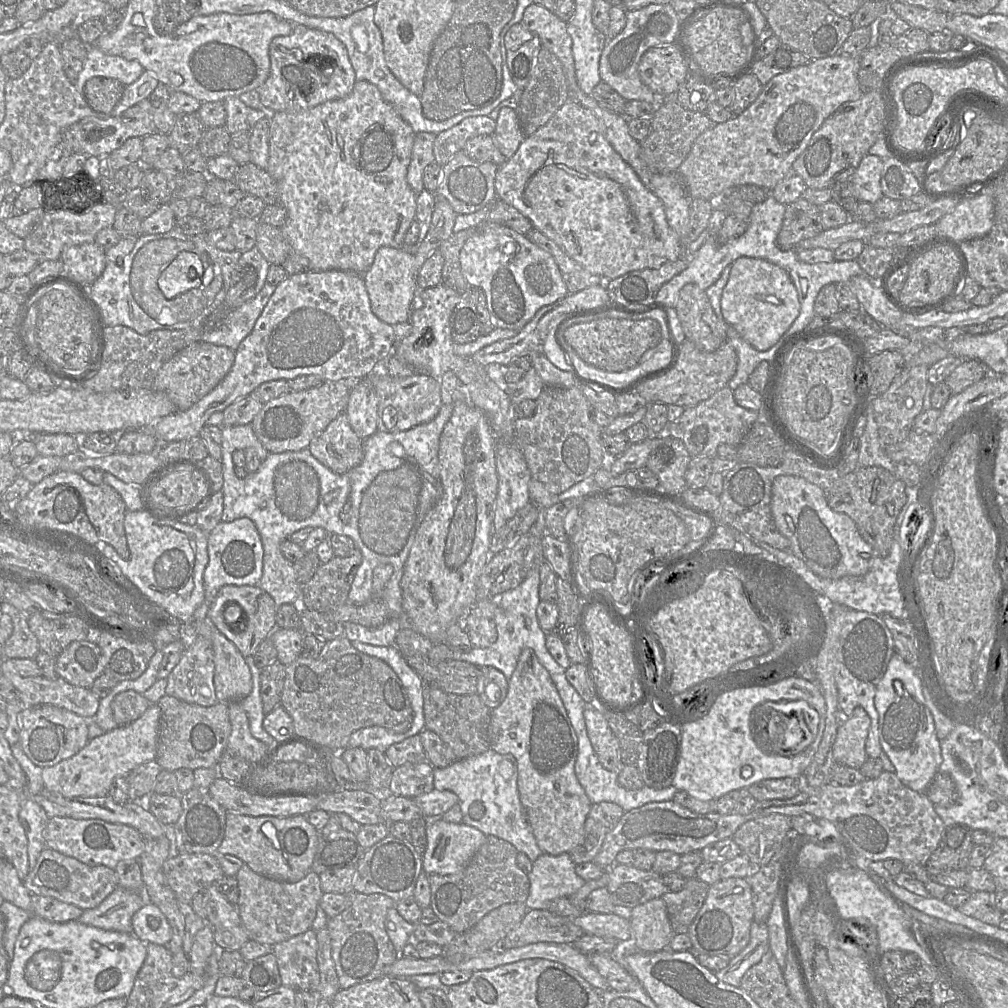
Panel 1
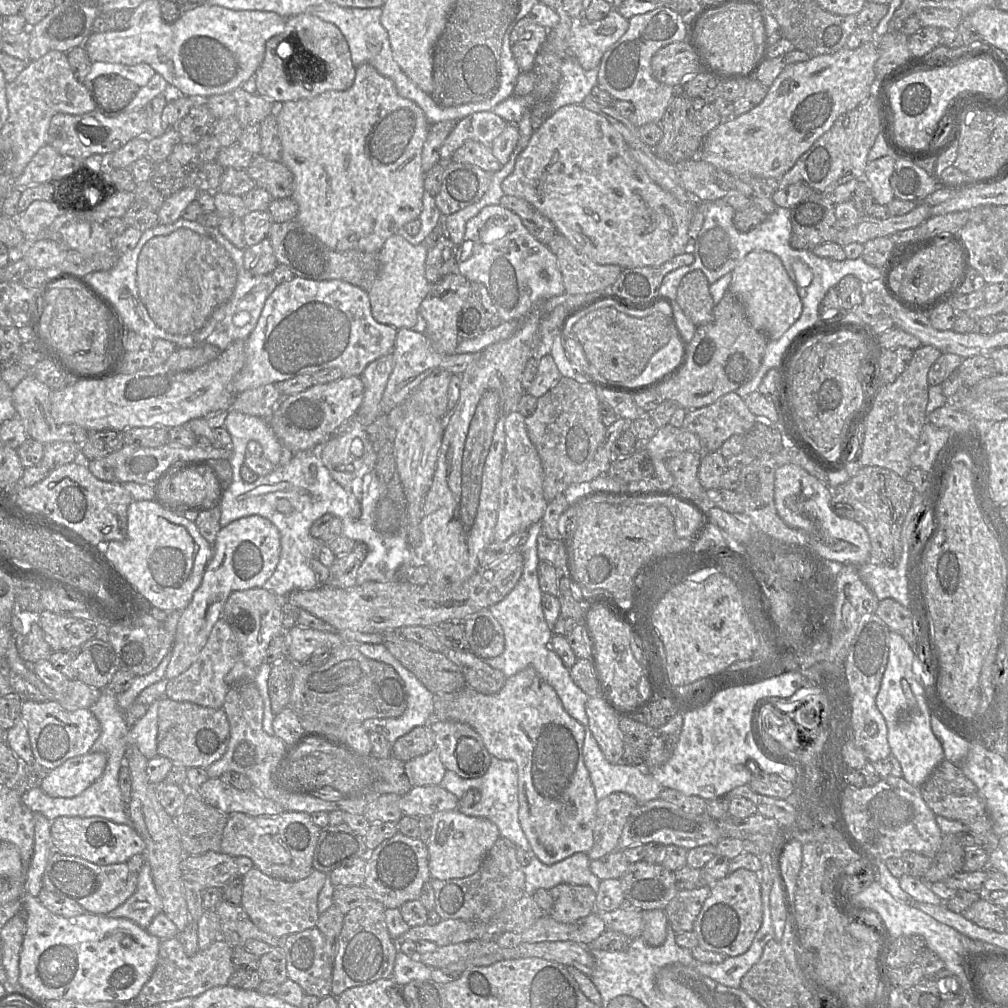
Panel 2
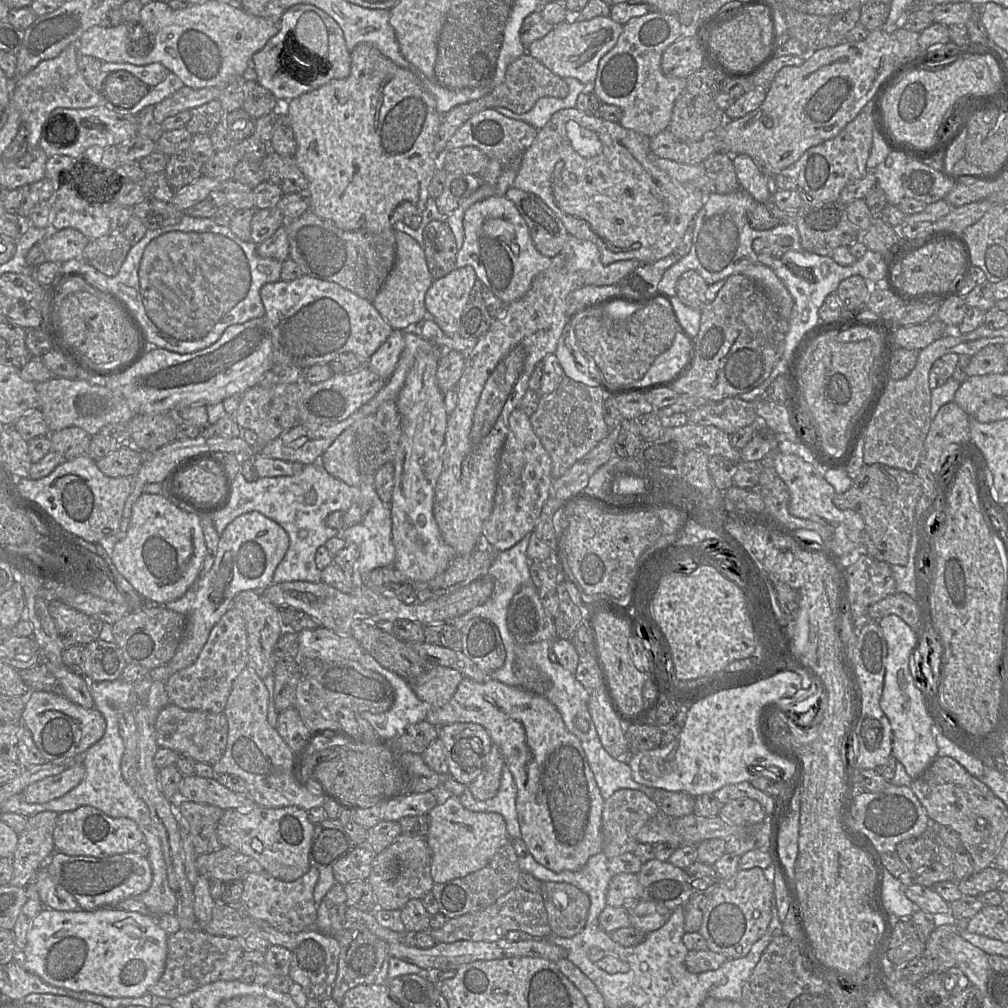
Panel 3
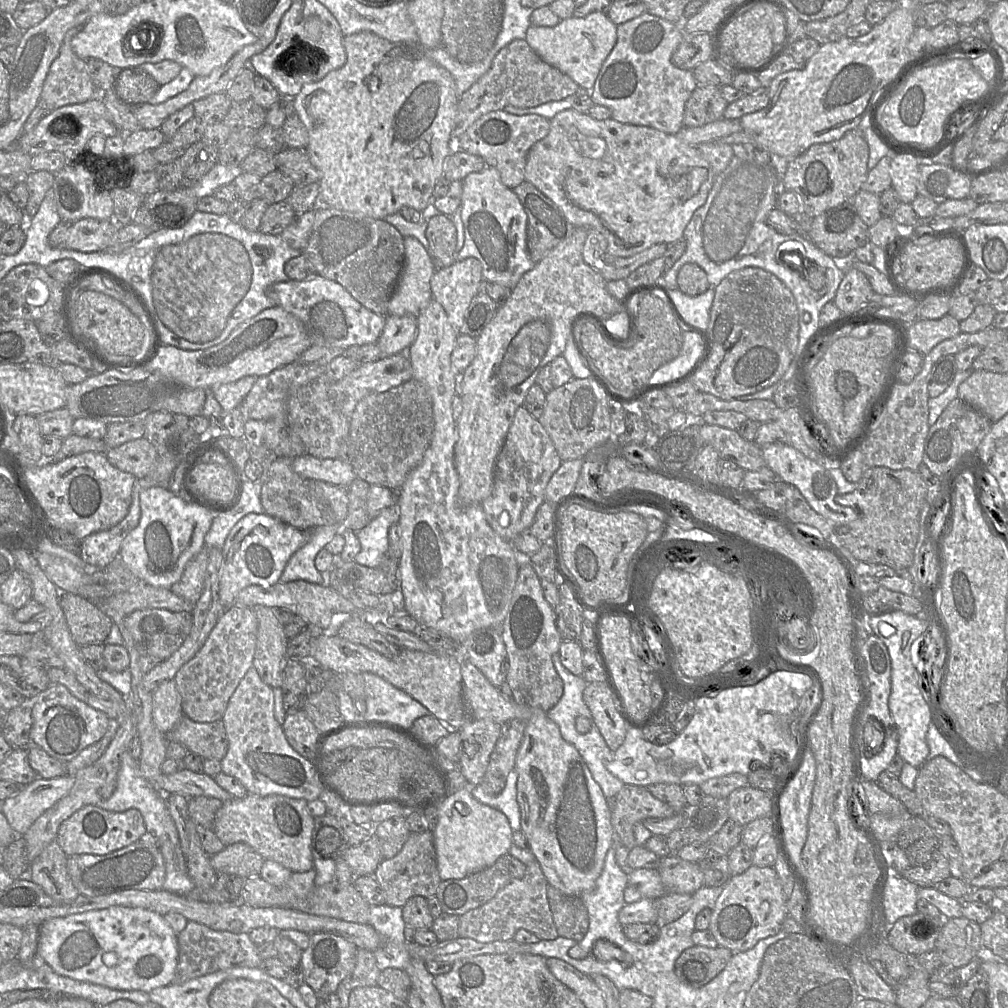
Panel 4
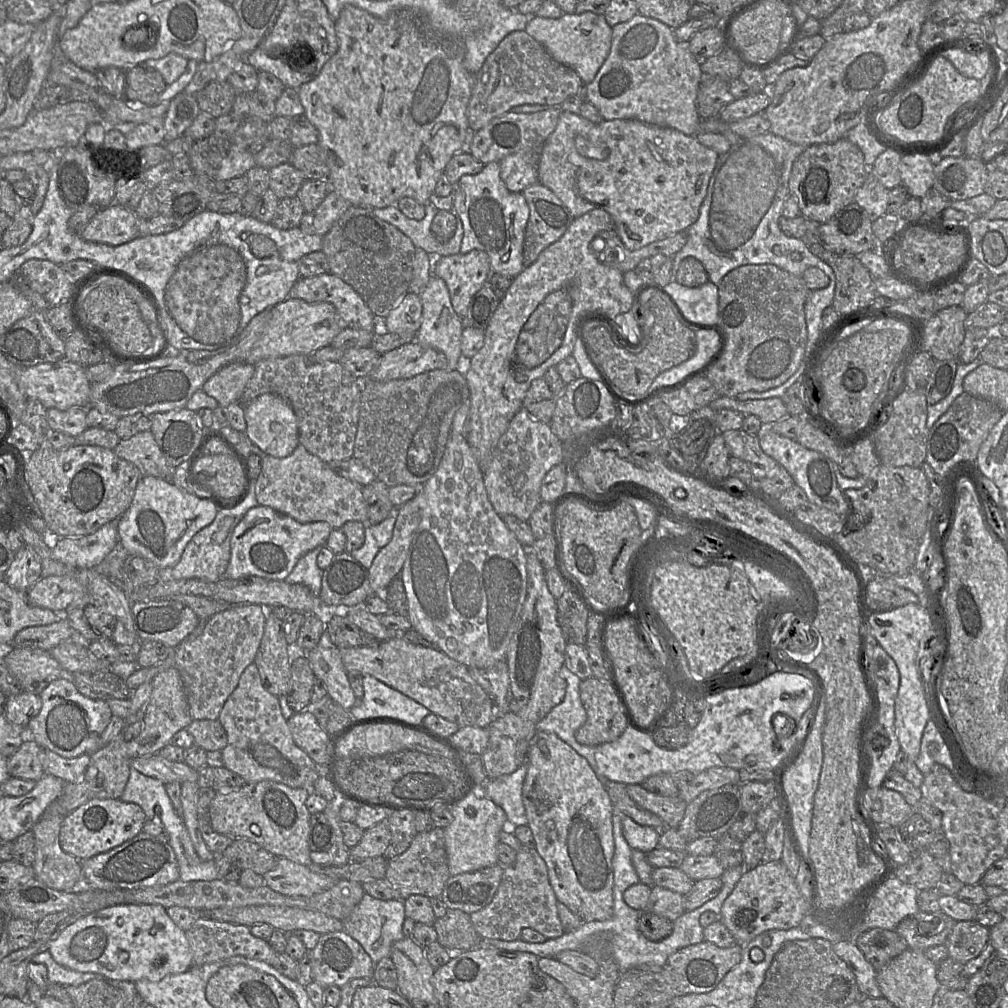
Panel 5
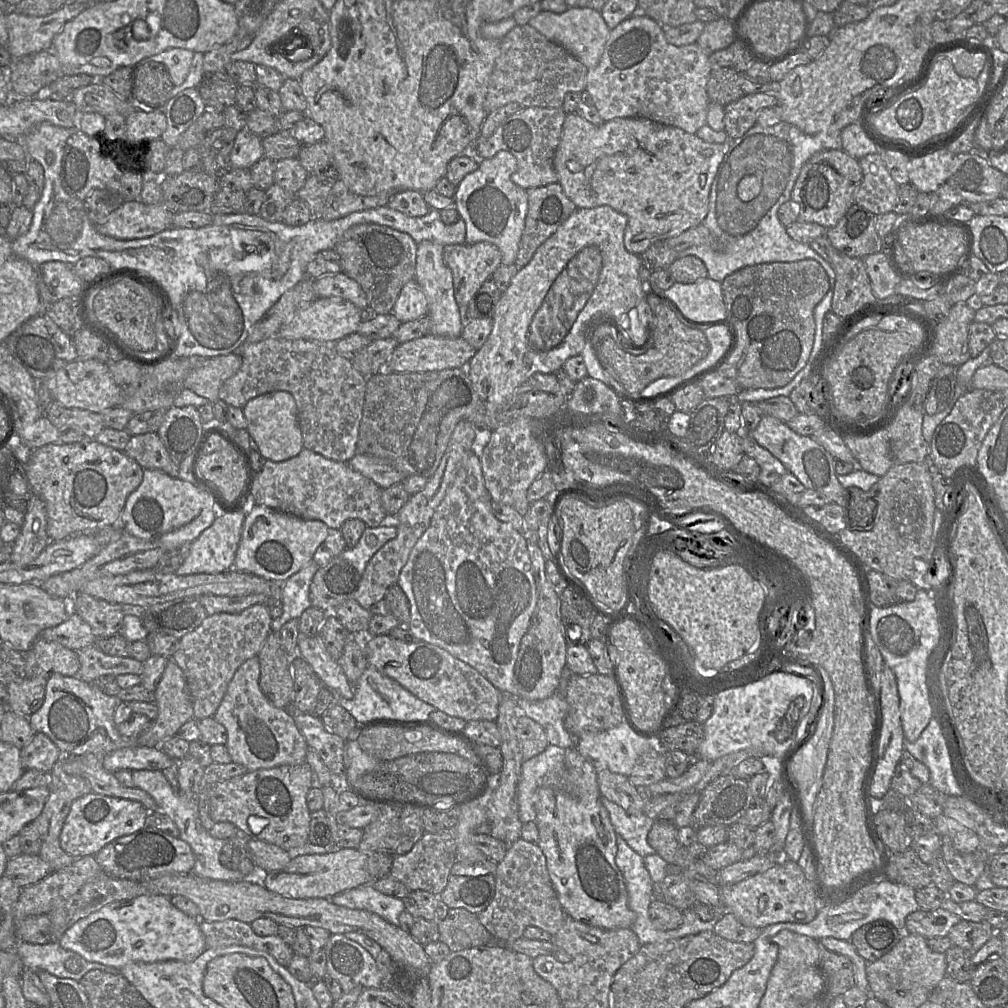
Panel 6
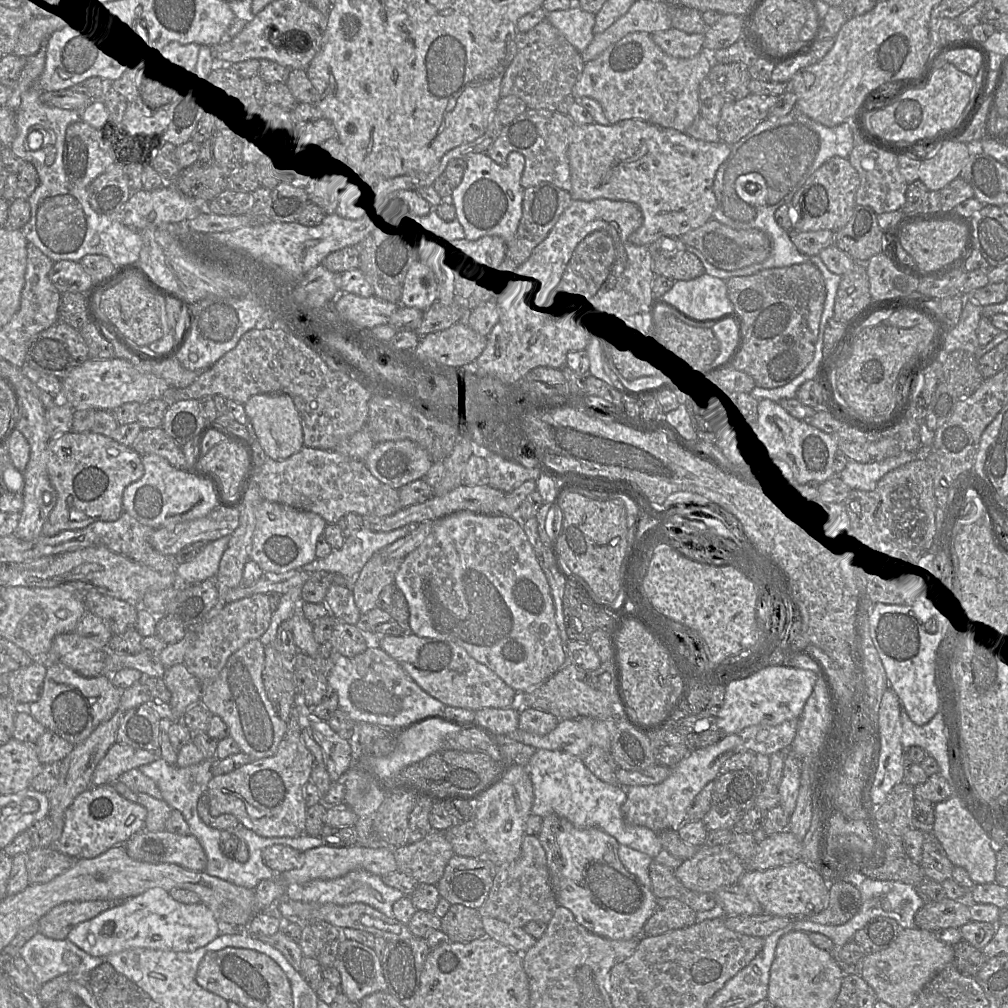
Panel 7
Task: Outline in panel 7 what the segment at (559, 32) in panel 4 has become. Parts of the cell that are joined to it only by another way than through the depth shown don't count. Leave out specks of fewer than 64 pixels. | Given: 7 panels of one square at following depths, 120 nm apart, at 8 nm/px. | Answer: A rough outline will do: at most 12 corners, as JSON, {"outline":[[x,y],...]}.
{"outline":[[573,4],[546,19],[583,52],[594,38],[595,14]]}

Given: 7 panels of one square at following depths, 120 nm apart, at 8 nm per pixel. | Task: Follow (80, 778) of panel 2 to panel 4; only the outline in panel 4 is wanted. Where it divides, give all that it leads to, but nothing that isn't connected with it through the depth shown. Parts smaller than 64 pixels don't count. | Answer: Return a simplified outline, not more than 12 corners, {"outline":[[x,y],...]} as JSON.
{"outline":[[71,774],[37,777],[4,800],[1,812],[23,835],[71,790]]}

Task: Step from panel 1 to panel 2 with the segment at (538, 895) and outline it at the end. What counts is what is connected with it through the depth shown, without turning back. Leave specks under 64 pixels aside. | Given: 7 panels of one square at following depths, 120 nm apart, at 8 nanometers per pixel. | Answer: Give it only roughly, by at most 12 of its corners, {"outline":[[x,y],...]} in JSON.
{"outline":[[575,853],[552,865],[536,855],[524,867],[525,894],[559,884],[590,886],[587,853]]}

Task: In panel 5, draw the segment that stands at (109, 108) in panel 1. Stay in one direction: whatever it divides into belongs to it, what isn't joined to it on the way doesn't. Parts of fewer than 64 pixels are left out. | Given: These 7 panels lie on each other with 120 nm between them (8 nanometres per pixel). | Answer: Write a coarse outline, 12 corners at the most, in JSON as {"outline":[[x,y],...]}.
{"outline":[[145,63],[124,75],[124,99],[156,105],[167,87]]}

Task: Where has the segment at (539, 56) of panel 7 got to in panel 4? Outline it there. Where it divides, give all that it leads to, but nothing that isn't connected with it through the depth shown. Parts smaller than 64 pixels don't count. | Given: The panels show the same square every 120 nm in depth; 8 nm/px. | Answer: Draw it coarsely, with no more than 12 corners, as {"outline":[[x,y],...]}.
{"outline":[[525,39],[499,50],[460,96],[459,138],[488,112],[530,108],[579,85]]}

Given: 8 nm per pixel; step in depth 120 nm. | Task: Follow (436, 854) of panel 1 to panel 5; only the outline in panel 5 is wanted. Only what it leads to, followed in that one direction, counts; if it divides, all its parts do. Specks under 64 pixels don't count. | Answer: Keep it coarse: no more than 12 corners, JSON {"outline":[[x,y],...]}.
{"outline":[[471,787],[446,808],[450,876],[497,864],[505,811]]}

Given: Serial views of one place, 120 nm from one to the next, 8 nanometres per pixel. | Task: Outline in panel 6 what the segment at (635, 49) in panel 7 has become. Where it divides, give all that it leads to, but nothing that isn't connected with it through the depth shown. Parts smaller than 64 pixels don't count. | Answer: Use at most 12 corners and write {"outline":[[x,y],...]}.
{"outline":[[638,12],[583,92],[604,122],[706,124],[709,56]]}

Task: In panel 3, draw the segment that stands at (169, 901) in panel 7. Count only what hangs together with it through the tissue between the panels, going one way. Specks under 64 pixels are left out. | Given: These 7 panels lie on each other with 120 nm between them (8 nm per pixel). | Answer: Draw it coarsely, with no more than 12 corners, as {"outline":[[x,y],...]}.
{"outline":[[116,908],[34,918],[22,965],[46,983],[138,998],[168,934]]}

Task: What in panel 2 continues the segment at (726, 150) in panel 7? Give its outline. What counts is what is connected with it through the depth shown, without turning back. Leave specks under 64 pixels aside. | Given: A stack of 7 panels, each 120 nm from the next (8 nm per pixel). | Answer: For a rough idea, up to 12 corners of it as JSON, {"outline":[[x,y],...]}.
{"outline":[[580,104],[503,180],[580,253],[622,269],[689,251],[695,214]]}

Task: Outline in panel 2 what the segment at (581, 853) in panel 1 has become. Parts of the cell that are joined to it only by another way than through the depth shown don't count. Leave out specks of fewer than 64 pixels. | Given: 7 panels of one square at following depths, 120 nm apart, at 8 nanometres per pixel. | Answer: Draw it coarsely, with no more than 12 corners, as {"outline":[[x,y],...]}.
{"outline":[[624,792],[598,801],[589,859],[618,849],[638,801]]}

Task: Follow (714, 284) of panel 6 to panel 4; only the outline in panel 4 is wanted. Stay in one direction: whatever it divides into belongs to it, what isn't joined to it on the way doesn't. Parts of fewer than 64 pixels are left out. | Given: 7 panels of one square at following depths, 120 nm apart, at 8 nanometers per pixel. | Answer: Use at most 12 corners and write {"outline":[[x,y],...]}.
{"outline":[[715,287],[698,296],[668,290],[679,318],[707,330]]}

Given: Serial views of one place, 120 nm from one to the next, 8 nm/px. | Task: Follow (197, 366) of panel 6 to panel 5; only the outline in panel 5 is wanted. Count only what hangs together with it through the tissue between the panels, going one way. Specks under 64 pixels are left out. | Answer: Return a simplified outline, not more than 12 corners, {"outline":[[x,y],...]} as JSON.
{"outline":[[233,362],[201,390],[221,407],[239,402],[254,365]]}

